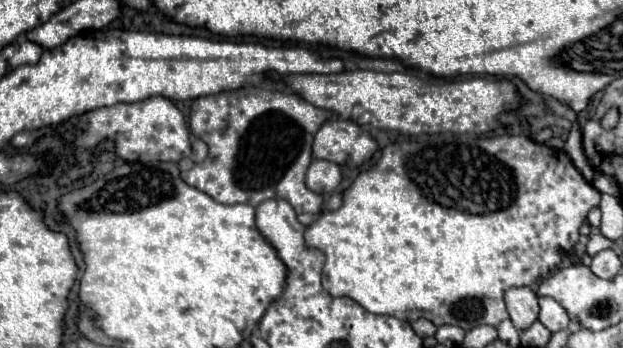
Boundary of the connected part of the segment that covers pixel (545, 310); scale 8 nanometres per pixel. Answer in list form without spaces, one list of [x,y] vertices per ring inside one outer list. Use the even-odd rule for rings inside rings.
[[[541,297],[539,299],[539,321],[549,329],[549,331],[561,331],[561,329],[567,329],[569,325],[569,315],[567,311],[551,297]]]

